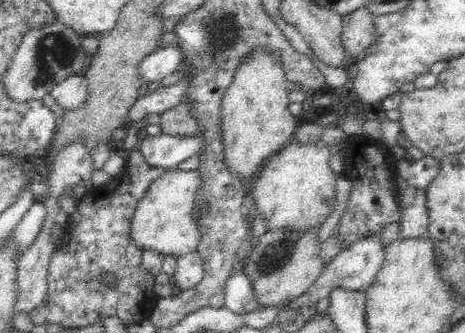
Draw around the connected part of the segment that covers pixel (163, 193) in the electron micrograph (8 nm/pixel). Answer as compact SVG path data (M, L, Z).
M173 168L166 170L163 176L157 177L139 201L139 208L132 220L130 235L133 246L142 246L145 251L151 248L163 256L176 257L196 250L201 240L201 231L195 217L195 201L197 201L201 185L202 176L198 169Z

